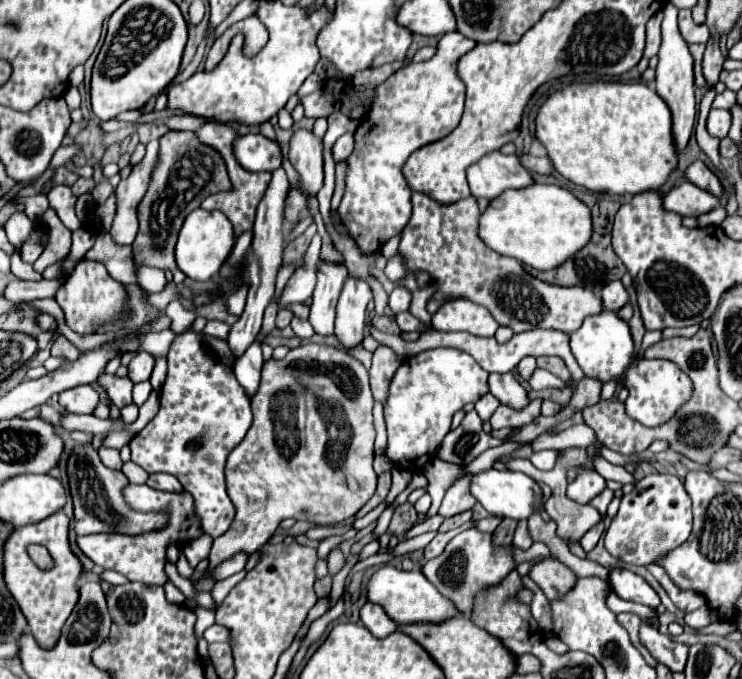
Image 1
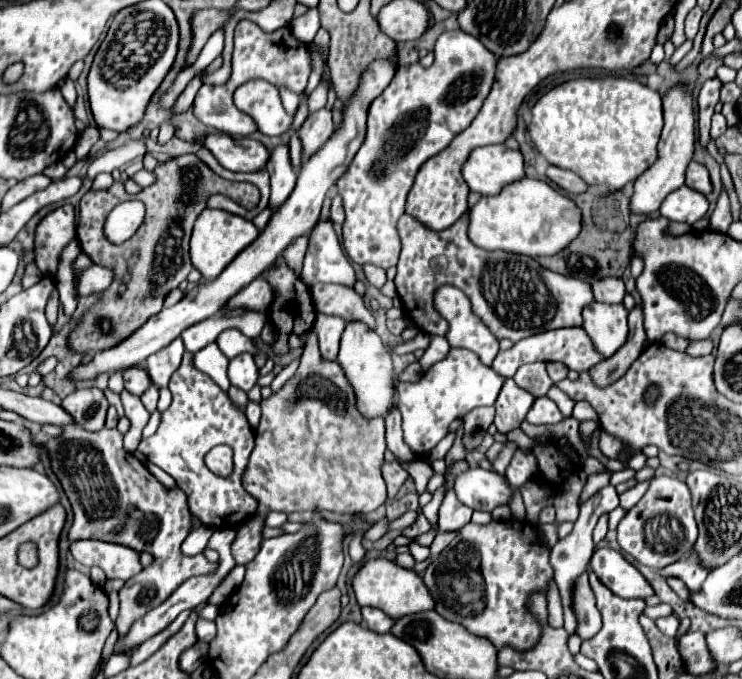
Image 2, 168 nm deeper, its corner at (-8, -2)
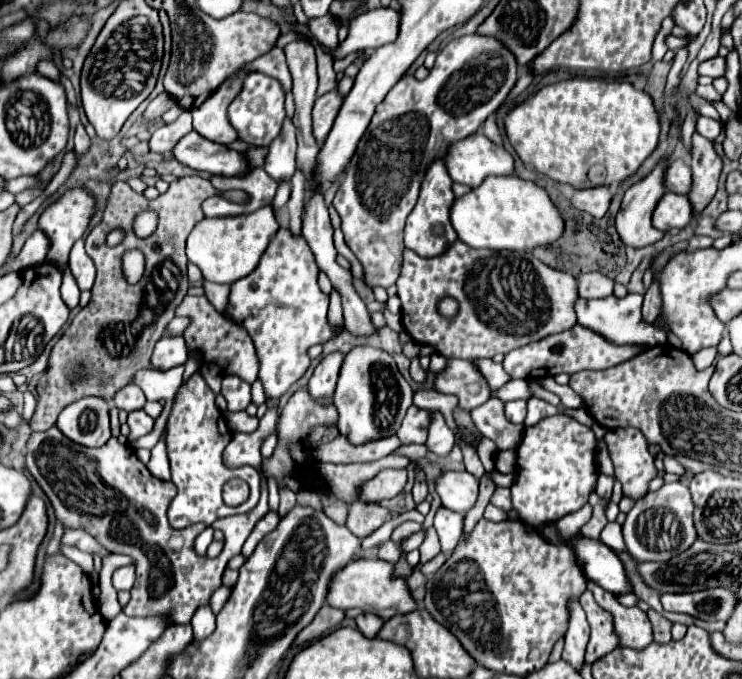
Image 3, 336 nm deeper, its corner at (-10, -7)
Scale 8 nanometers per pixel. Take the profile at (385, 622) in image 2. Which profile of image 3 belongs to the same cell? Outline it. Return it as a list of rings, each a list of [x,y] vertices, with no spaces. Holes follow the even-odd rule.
[[[362,613],[356,617],[356,625],[364,637],[376,637],[376,633],[382,629],[384,621],[374,613]]]

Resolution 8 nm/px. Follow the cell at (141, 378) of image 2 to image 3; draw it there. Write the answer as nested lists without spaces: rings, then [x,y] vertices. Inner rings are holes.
[[[128,385],[128,387],[120,389],[114,397],[114,405],[126,413],[142,409],[144,403],[146,403],[146,397],[138,385]]]

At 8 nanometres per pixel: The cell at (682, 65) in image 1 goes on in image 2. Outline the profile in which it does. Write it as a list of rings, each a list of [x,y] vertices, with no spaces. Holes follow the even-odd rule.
[[[678,82],[664,94],[664,130],[658,144],[658,160],[654,166],[648,168],[642,176],[634,182],[634,196],[630,200],[630,210],[638,214],[652,214],[660,208],[664,198],[684,186],[684,174],[688,168],[688,162],[692,162],[696,144],[696,112],[694,112],[694,98],[686,82]]]

